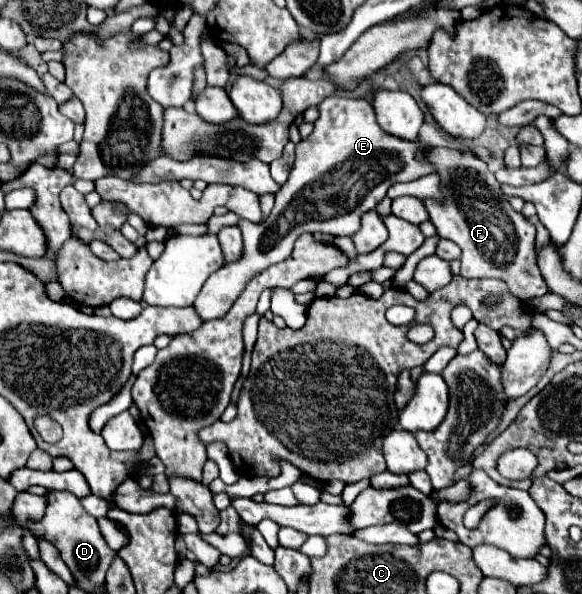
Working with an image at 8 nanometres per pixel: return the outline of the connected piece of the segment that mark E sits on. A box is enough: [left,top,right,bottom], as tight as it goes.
[195,98,433,320]

